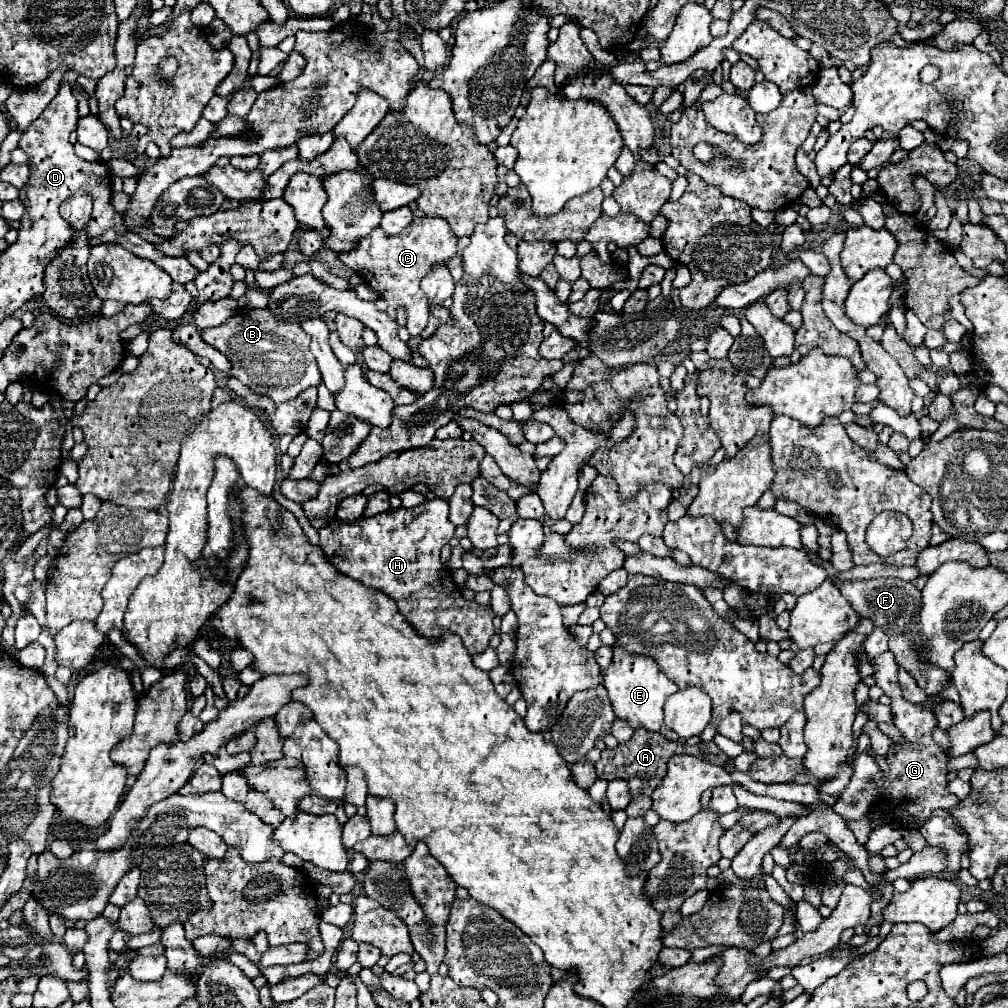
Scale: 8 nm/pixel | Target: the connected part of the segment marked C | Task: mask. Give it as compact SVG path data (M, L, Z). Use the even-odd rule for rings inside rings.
M423 216L413 218L413 222L399 236L385 236L381 228L375 228L369 236L365 236L357 248L349 254L337 254L341 262L353 268L357 274L365 278L365 282L381 296L391 308L407 308L407 330L411 336L419 336L427 326L429 306L425 302L423 292L419 290L419 282L431 272L433 266L443 264L457 254L457 238L451 234L451 228L445 218L439 216Z

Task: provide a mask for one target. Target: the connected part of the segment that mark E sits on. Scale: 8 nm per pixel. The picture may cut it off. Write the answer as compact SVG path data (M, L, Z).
M615 646L613 664L603 672L603 678L605 678L603 686L609 692L613 712L617 718L627 720L631 728L643 726L651 732L659 732L659 728L663 726L663 704L679 688L657 668L657 664L651 658L633 656L633 654L627 654L621 646Z

